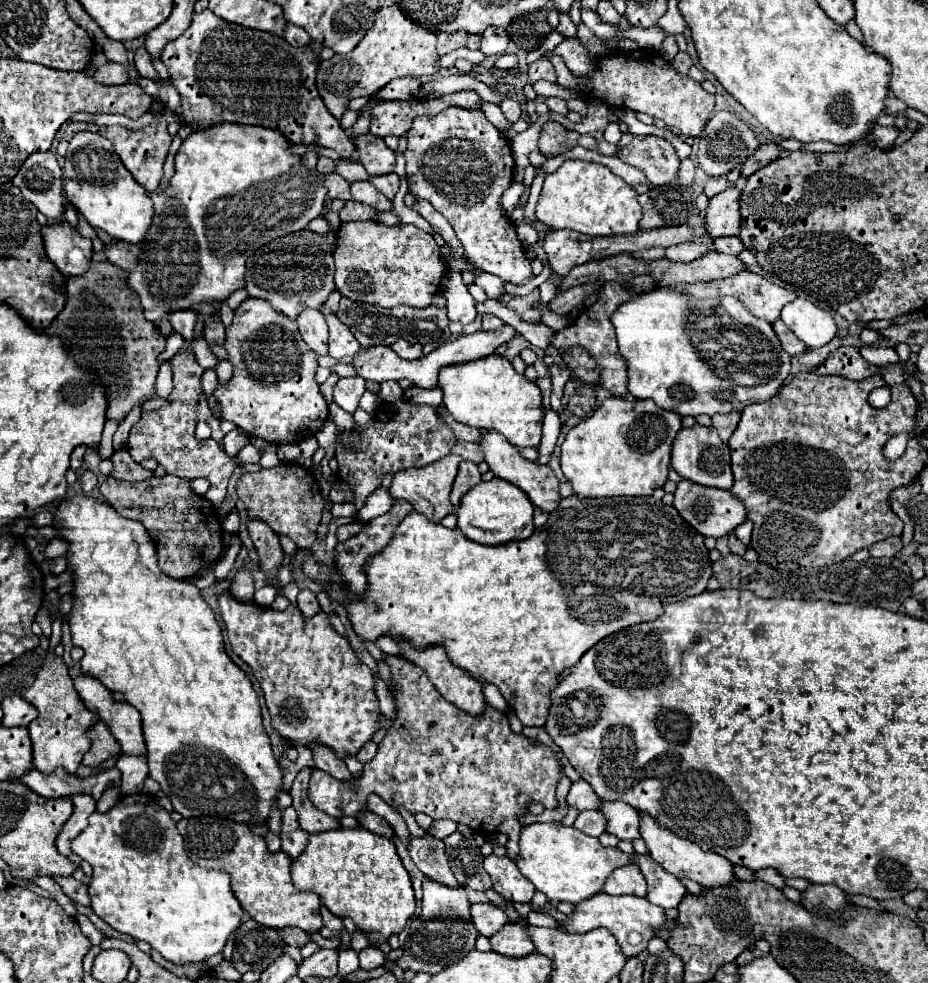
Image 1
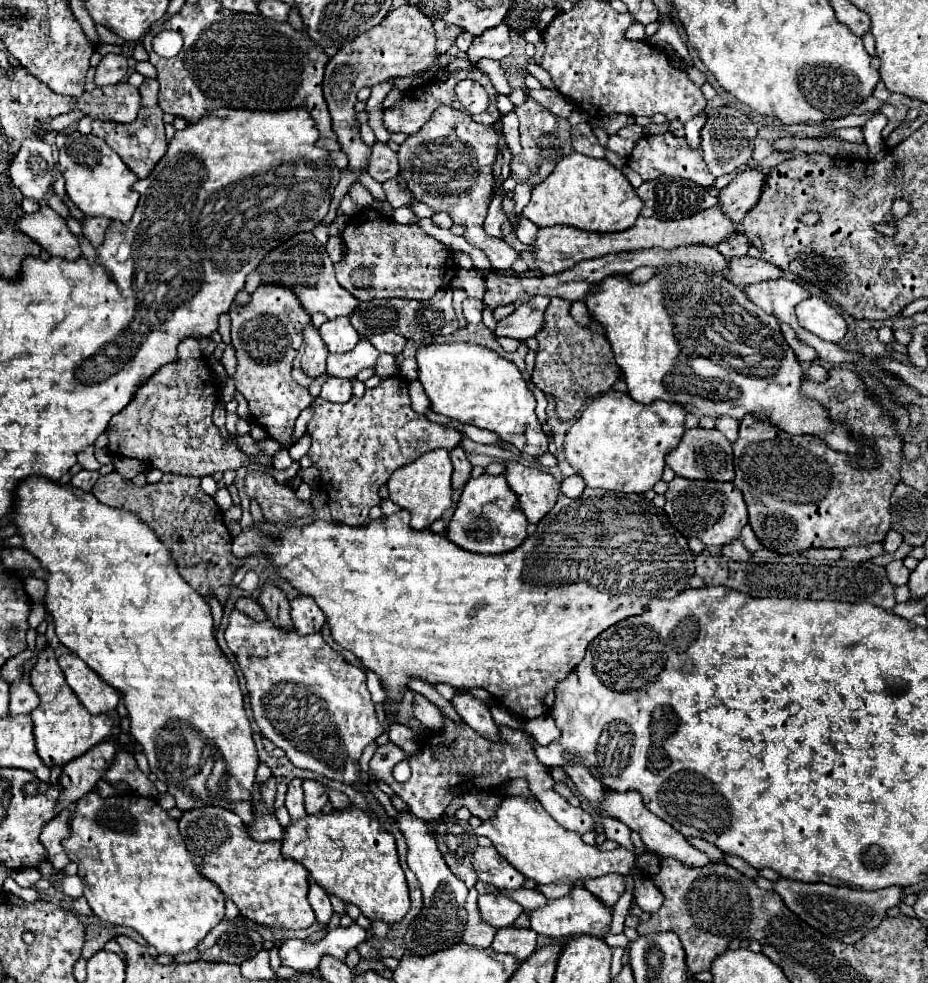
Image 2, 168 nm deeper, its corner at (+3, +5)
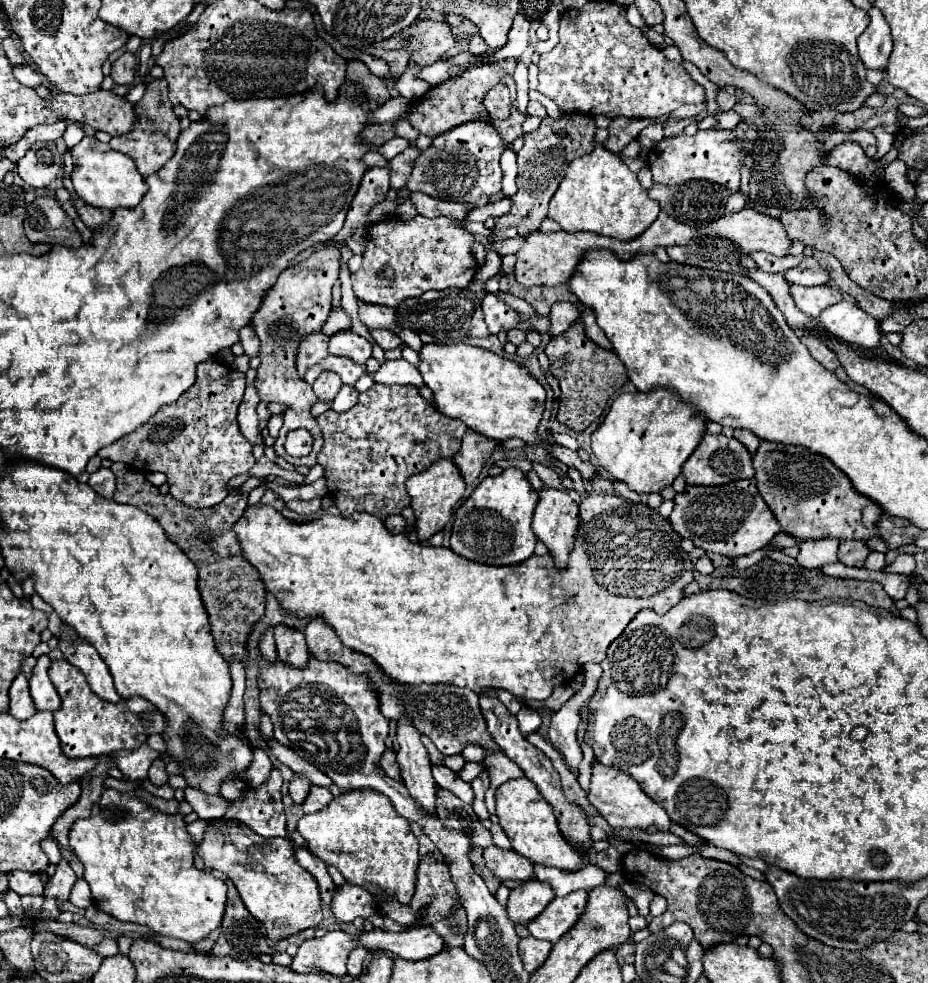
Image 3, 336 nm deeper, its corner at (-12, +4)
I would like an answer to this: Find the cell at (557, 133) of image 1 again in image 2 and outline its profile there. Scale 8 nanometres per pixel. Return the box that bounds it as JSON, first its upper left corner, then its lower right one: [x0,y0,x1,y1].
[511,101,571,183]

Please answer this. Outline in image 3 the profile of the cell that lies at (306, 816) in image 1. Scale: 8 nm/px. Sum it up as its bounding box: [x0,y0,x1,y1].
[288,774,310,804]

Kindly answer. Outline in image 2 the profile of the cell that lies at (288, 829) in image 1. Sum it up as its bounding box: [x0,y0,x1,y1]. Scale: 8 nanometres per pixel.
[249,777,285,841]

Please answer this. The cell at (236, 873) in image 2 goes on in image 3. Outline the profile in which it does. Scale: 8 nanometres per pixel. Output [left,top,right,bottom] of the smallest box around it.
[198,820,322,942]

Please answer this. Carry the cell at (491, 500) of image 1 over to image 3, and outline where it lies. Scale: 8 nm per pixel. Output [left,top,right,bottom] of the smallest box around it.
[450,468,538,566]

